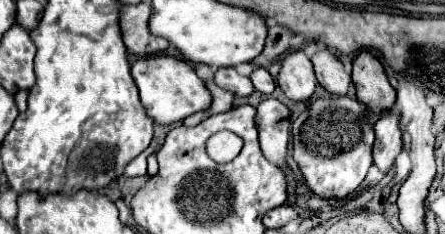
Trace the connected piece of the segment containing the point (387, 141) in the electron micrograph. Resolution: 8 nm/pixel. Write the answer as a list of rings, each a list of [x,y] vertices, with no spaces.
[[[385,113],[377,123],[375,123],[375,147],[373,147],[373,165],[387,173],[397,155],[401,153],[401,131],[397,123],[395,113]]]

